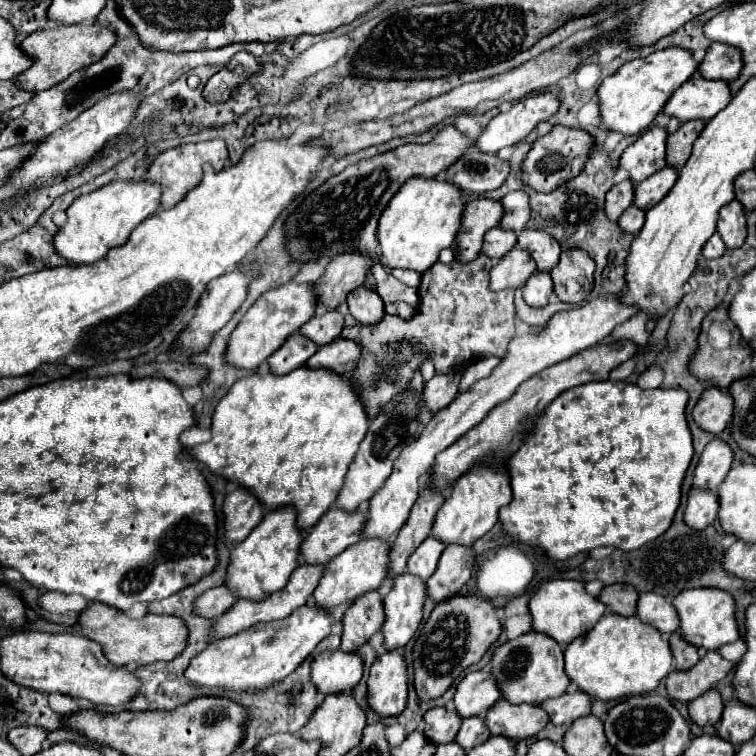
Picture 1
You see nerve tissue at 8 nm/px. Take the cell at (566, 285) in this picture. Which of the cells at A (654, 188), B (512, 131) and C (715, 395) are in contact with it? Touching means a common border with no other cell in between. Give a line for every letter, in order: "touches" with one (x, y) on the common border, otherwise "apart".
A: apart
B: apart
C: apart

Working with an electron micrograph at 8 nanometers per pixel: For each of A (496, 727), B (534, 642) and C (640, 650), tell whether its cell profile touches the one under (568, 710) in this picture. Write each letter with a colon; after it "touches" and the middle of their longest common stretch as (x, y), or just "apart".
A: touches (546, 713)
B: touches (552, 697)
C: touches (586, 693)

